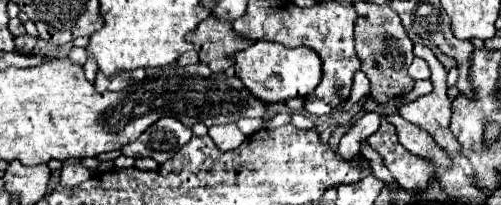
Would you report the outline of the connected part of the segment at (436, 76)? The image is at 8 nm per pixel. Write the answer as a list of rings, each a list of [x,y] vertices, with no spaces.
[[[414,45],[414,55],[416,57],[420,57],[420,59],[424,59],[428,65],[430,65],[430,71],[432,71],[432,85],[434,85],[434,91],[430,93],[430,95],[424,95],[424,97],[418,97],[416,101],[412,101],[412,103],[406,103],[406,105],[402,105],[402,109],[400,109],[400,115],[404,117],[404,119],[408,119],[408,121],[412,121],[414,125],[418,125],[418,127],[422,127],[422,129],[426,129],[432,137],[434,137],[434,141],[452,157],[452,161],[458,165],[458,167],[462,167],[464,169],[464,173],[468,175],[468,177],[476,177],[476,171],[474,171],[474,167],[470,165],[470,161],[462,155],[462,151],[460,151],[460,143],[456,141],[456,137],[452,135],[452,131],[450,131],[450,117],[452,117],[452,109],[450,109],[450,99],[448,99],[448,95],[446,95],[446,69],[442,67],[442,63],[434,57],[434,53],[428,49],[428,47],[424,47],[424,45]]]

